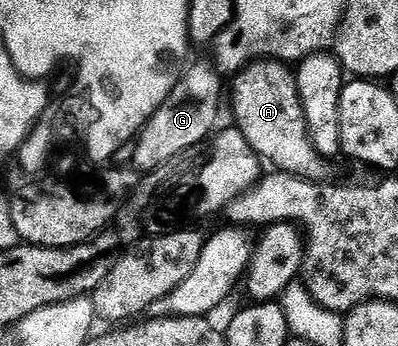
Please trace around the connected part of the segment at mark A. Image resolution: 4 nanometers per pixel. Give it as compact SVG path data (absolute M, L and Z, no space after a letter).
M261 59L244 66L230 85L235 128L248 137L261 162L268 161L281 173L309 179L323 178L325 158L308 138L305 109L300 105L295 72L283 61Z

